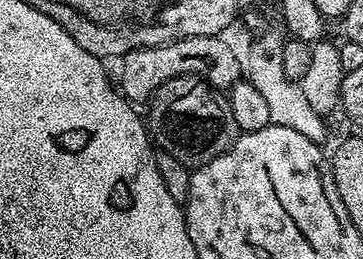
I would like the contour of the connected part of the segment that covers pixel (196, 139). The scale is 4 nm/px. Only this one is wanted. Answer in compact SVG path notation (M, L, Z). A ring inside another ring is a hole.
M177 74L154 92L147 103L149 137L157 150L167 152L179 164L196 168L223 156L239 136L228 97L195 74Z

